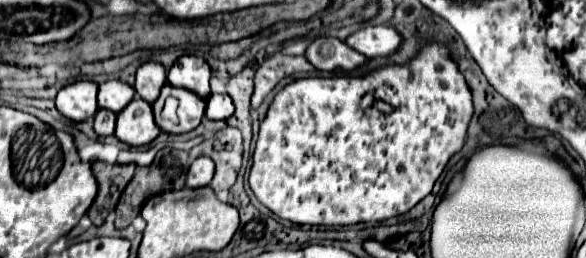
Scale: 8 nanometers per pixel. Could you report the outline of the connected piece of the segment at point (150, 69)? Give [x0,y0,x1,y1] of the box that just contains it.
[136,62,166,104]

